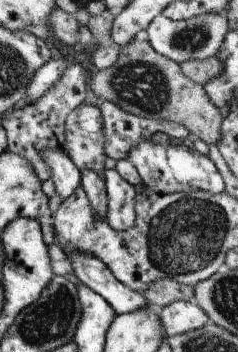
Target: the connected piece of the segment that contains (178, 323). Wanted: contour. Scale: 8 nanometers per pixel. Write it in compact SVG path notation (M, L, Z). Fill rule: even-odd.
M178 300L159 309L168 336L177 336L206 325L208 314L198 305Z

